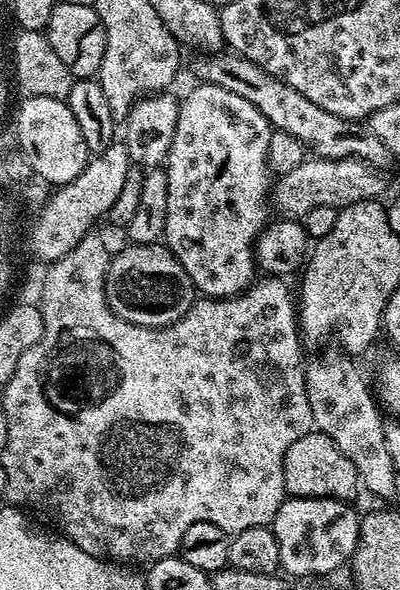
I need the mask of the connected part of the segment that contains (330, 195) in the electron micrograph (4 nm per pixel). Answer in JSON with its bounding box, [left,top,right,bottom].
[270,156,384,220]

